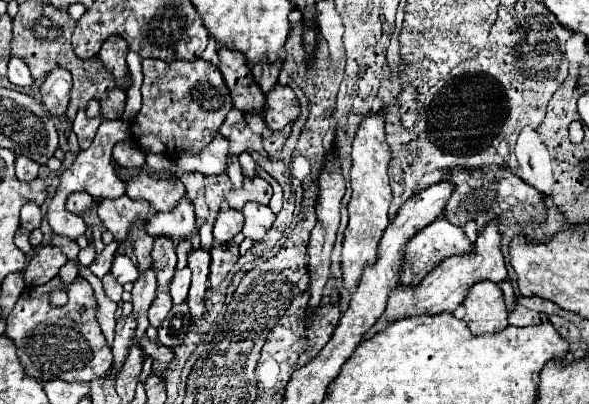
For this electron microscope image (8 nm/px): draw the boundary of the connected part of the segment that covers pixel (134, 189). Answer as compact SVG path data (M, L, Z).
M136 173L126 181L126 195L130 199L146 199L156 211L170 211L186 195L180 179L158 179L156 173Z

